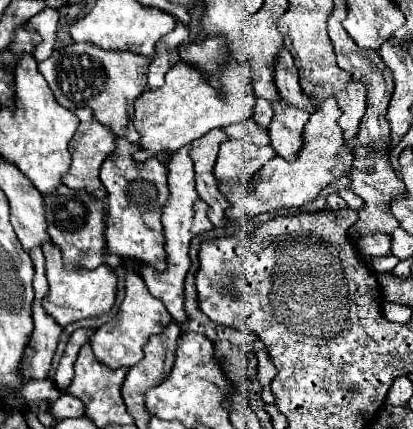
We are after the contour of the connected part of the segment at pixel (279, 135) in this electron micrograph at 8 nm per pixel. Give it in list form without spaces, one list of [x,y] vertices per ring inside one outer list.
[[[282,99],[276,101],[272,107],[274,119],[268,127],[270,145],[282,159],[294,161],[294,157],[298,157],[298,149],[302,149],[302,133],[310,113],[294,109]]]

